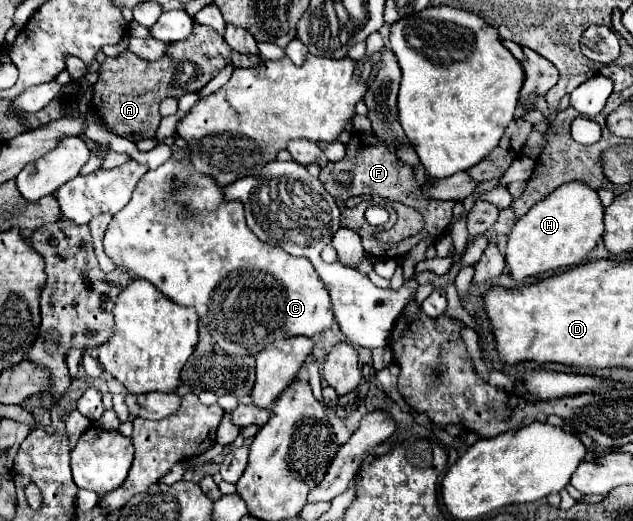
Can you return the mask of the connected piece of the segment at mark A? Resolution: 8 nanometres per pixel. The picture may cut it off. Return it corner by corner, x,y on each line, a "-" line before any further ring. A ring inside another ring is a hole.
198,24
198,30
188,36
184,42
176,42
168,52
156,60
140,60
134,52
122,52
114,58
106,58
98,70
98,82
92,86
92,112
118,136
124,136
132,142
154,138
160,124
158,106
168,96
184,96
186,92
200,90
206,86
220,68
232,62
236,68
260,64
258,56
244,56
228,48
228,44
218,36
210,26

